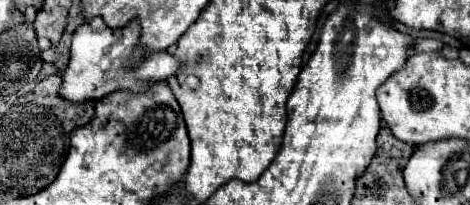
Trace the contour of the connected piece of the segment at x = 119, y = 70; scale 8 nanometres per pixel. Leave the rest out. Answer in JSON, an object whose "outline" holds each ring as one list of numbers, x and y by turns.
{"outline":[[94,18,92,22,82,24,74,32,70,60,60,76,62,86,58,94,62,94,62,98,66,98,68,102,102,100,108,94,118,92,118,90,130,90,130,92,148,90,152,82,166,82,168,76,178,72,180,62,176,60,176,56,170,56,168,52,152,52,144,60,140,60,138,68,126,70,124,62,138,48,138,38,140,38,138,20,132,20,128,26,118,28,118,30,108,28,102,18]]}

